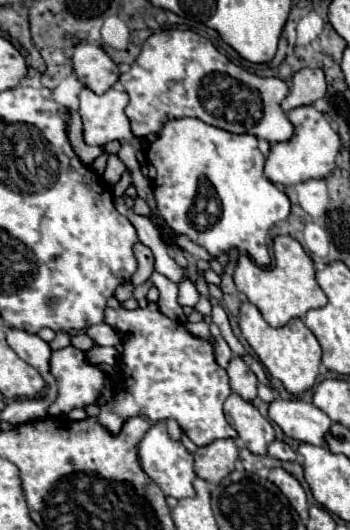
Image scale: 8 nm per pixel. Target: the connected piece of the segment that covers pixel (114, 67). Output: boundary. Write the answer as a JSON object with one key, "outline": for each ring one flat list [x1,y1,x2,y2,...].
{"outline":[[79,43,73,53,73,67,77,77,95,93,111,89,121,75,119,65,97,43]]}

